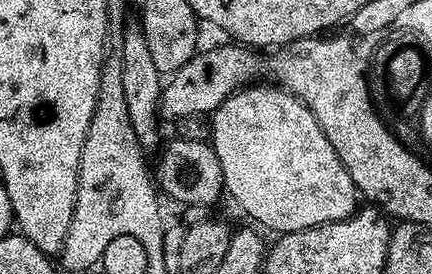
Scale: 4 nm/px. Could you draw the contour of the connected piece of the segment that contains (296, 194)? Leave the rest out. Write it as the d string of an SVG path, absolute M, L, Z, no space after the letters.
M253 84L251 86L245 86L243 90L238 90L235 94L227 98L211 115L210 121L212 121L212 137L210 137L210 143L214 152L217 153L218 161L222 168L224 190L226 191L227 197L232 197L254 221L261 222L261 224L256 224L263 227L265 231L276 230L275 233L277 235L289 234L290 232L298 232L299 230L305 230L318 224L346 220L351 214L356 213L358 209L358 203L356 203L358 191L354 180L350 180L350 172L346 172L346 168L342 164L338 152L334 152L330 140L326 140L322 128L318 128L318 120L314 120L310 108L306 108L304 102L299 102L296 97L293 96L290 91L285 90L283 86L277 86L275 84Z

